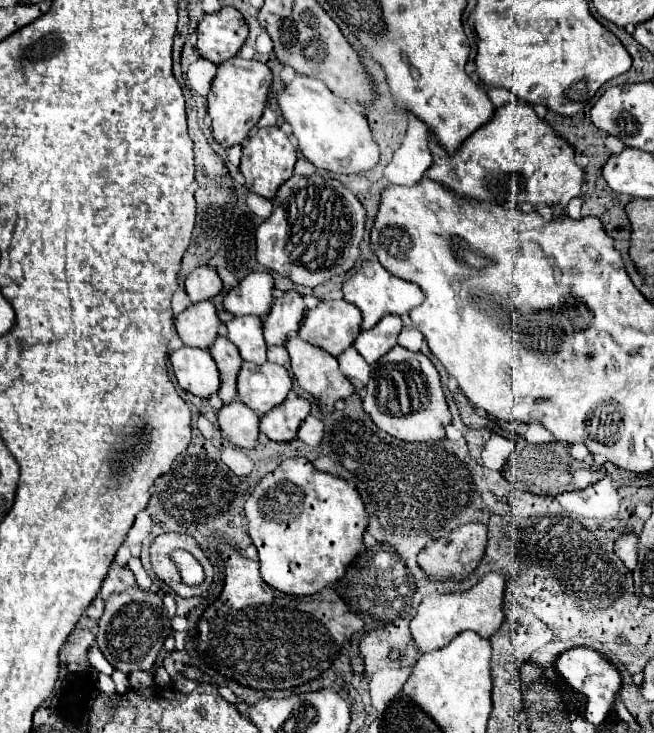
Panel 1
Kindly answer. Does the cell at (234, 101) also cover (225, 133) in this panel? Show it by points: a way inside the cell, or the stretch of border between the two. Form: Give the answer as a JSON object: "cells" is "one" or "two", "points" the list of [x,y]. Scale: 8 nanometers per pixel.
{"cells":"one","points":[[235,117]]}

